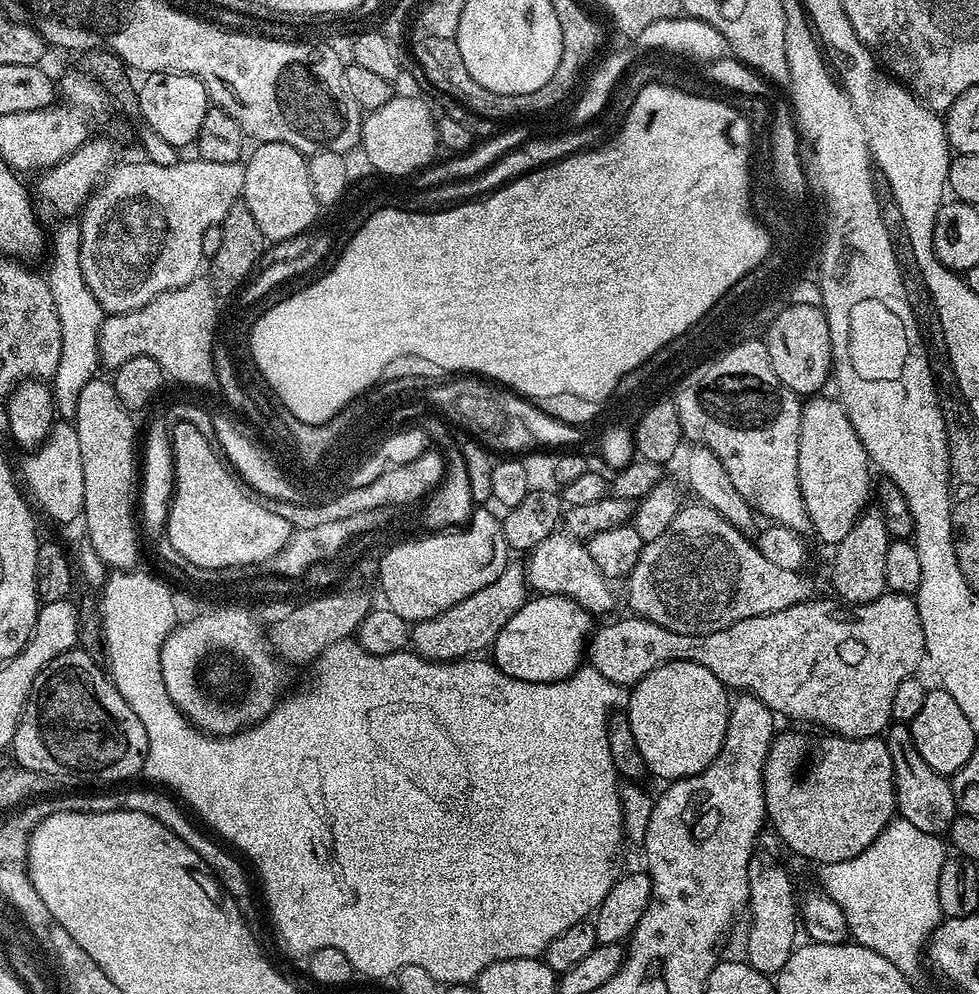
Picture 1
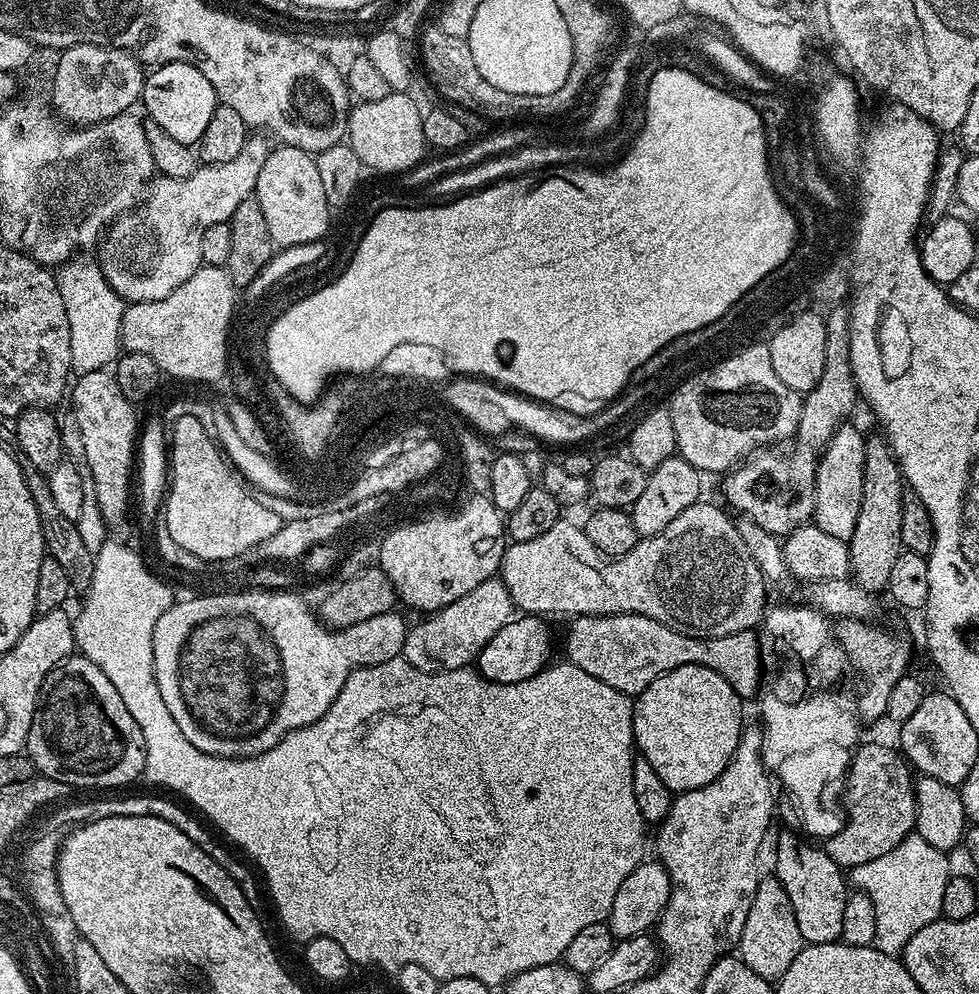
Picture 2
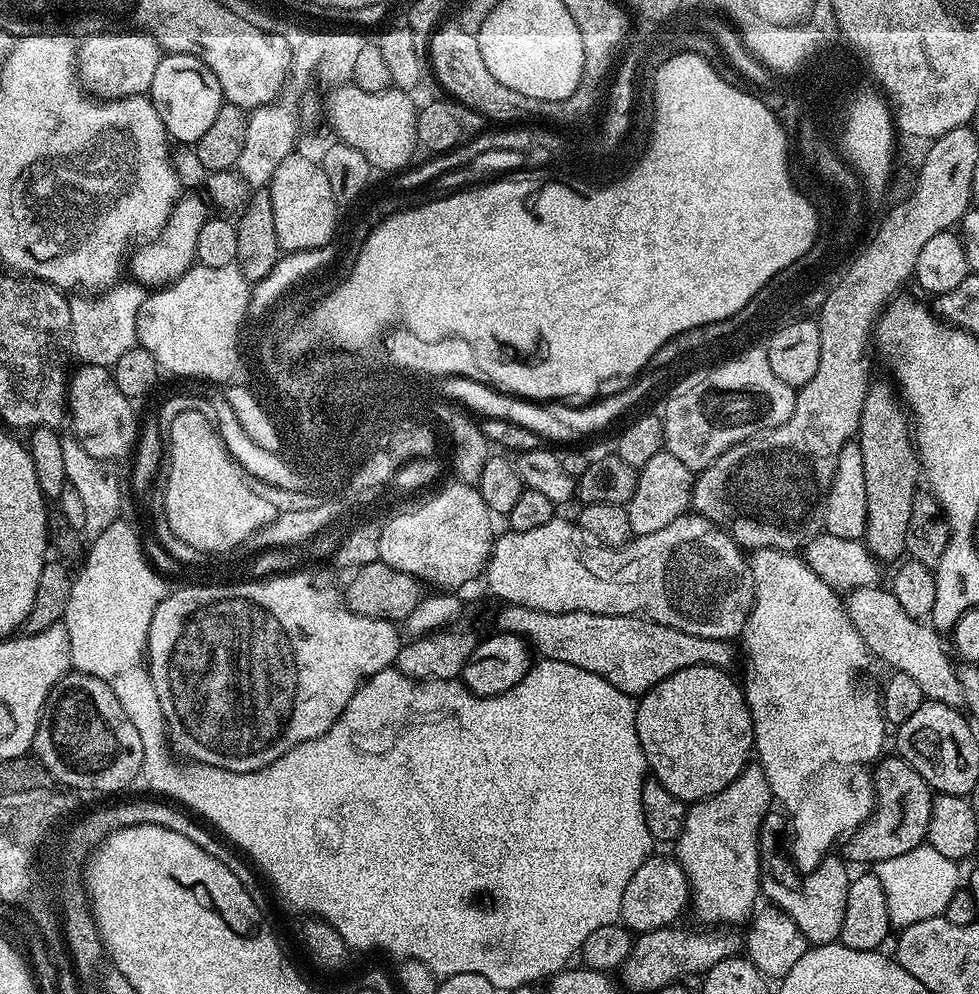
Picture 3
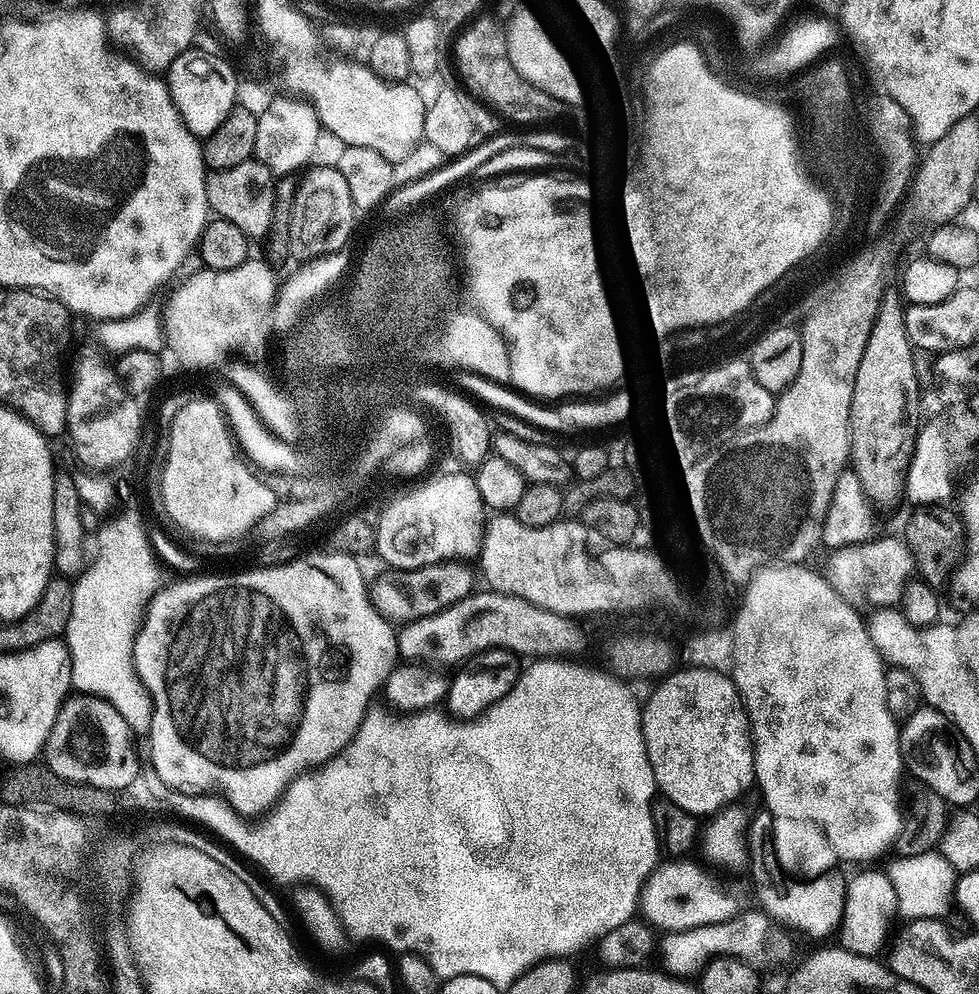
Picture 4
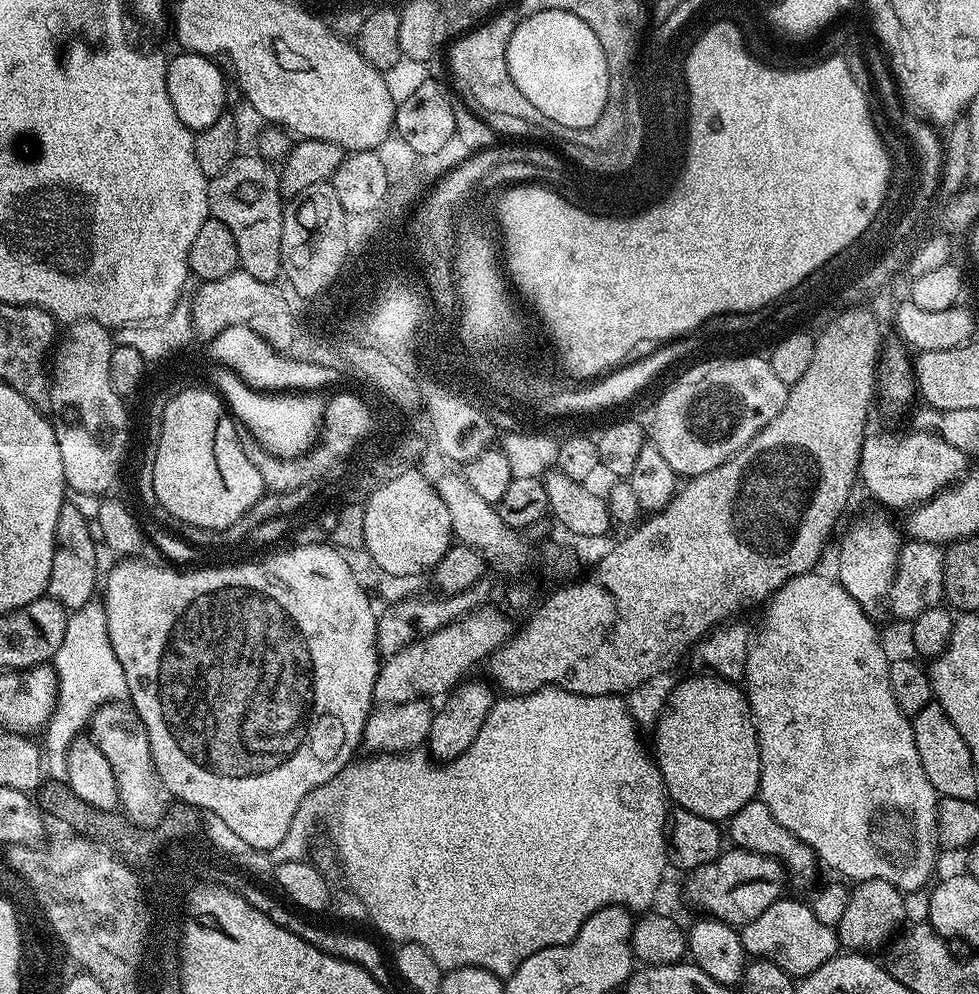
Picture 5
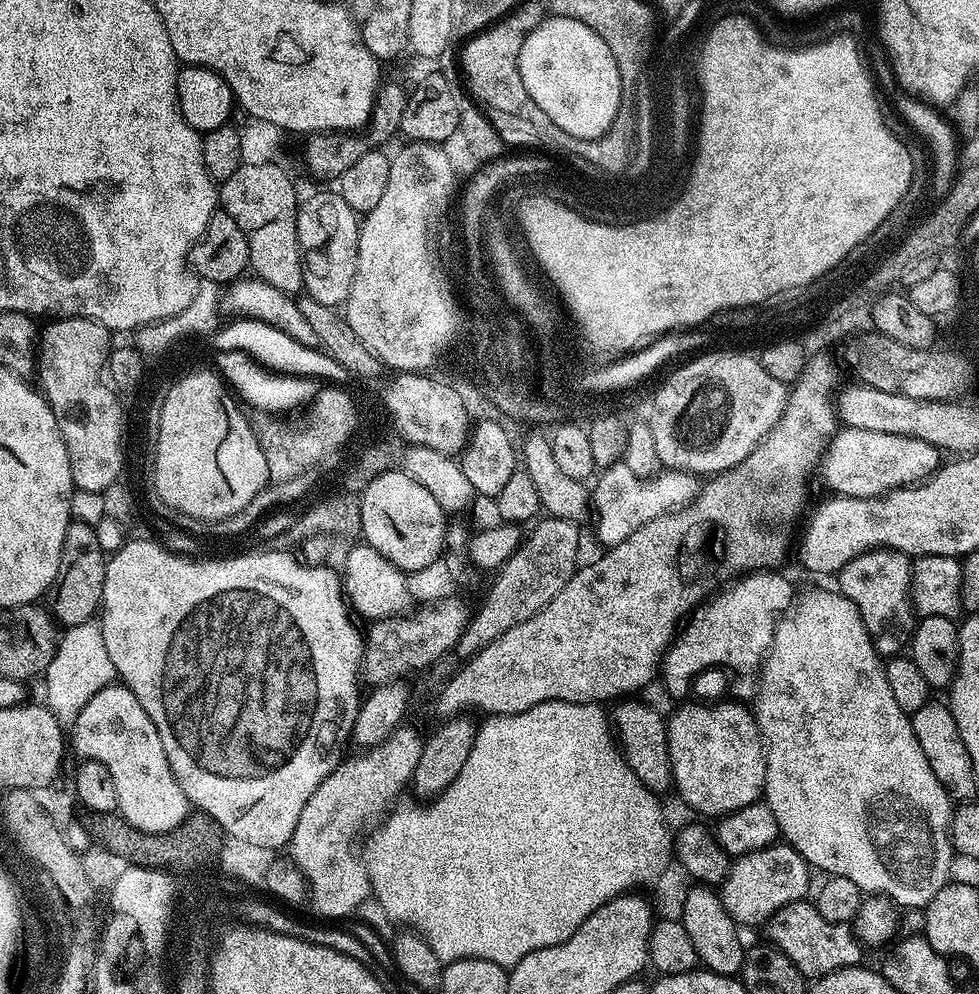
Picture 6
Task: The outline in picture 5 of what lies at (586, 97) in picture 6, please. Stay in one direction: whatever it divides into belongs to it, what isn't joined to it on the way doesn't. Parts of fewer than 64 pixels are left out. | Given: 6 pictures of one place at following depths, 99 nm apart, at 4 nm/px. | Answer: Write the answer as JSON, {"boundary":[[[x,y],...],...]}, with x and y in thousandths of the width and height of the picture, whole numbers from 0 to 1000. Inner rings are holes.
{"boundary":[[[554,10],[529,24],[521,35],[516,64],[525,85],[558,118],[572,125],[605,125],[613,117],[613,105],[617,105],[617,84],[623,61],[617,51],[618,45],[594,18],[578,10]]]}

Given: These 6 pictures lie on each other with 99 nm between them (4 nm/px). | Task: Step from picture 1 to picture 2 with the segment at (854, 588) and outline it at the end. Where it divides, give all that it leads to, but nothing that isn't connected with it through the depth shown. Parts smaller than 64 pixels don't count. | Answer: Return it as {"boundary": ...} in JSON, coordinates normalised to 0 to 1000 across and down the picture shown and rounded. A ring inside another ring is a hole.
{"boundary":[[[890,440],[884,446],[884,453],[880,509],[876,513],[876,525],[872,525],[872,537],[864,546],[869,582],[880,594],[898,598],[906,593],[913,564],[921,554],[921,501],[925,488],[918,464],[900,440]]]}

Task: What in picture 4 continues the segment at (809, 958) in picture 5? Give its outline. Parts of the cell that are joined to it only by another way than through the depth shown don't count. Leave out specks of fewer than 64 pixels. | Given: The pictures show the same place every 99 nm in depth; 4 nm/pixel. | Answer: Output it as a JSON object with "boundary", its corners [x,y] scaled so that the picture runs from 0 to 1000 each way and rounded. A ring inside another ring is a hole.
{"boundary":[[[758,915],[750,924],[732,930],[713,932],[696,938],[683,938],[677,943],[674,954],[678,956],[677,973],[687,981],[707,984],[718,975],[728,962],[753,962],[769,972],[801,970],[809,962],[809,946],[798,931],[779,915]]]}

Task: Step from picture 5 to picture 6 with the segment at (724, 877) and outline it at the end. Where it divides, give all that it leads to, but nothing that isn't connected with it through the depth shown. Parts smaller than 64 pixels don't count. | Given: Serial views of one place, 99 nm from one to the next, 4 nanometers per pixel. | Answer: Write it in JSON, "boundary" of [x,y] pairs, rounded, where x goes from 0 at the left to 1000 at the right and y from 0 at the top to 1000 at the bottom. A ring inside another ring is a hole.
{"boundary":[[[794,847],[785,849],[783,853],[769,853],[753,861],[756,862],[747,866],[744,881],[733,897],[735,906],[753,931],[783,931],[792,918],[799,915],[799,911],[820,905],[826,900],[824,897],[829,889],[830,878],[819,859],[815,859],[808,849]]]}

